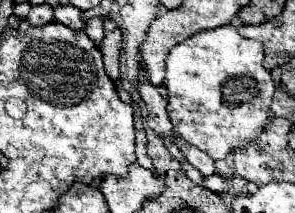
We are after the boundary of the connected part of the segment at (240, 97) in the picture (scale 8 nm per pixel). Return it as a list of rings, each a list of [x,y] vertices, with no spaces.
[[[233,24],[199,32],[167,56],[167,112],[175,134],[207,152],[213,160],[225,160],[237,148],[251,144],[269,122],[275,92],[271,72],[263,68],[263,46],[237,34]]]

